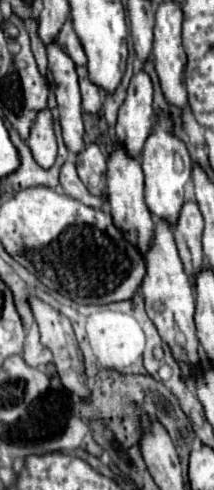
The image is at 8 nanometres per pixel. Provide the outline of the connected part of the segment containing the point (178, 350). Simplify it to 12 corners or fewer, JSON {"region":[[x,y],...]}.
{"region":[[156,219],[142,283],[176,361],[198,363],[194,293],[172,225]]}

